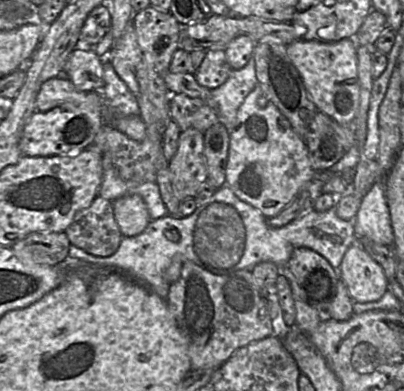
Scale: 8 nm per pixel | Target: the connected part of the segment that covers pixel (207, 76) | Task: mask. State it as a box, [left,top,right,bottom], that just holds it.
[194,50,232,90]

